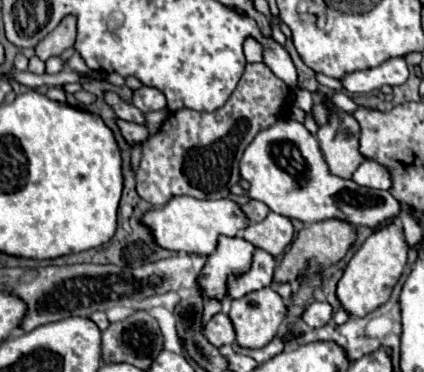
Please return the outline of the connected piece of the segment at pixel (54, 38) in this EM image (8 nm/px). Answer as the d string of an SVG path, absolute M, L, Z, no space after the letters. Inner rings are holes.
M66 16L56 30L52 30L34 50L36 56L40 60L48 60L52 56L60 56L66 48L72 48L76 38L76 18L74 16Z

